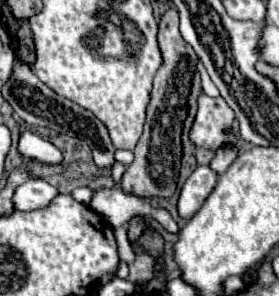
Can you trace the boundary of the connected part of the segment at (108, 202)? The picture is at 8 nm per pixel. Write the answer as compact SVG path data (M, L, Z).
M99 189L91 199L89 207L95 213L103 215L103 219L112 226L119 259L127 264L135 259L135 253L127 237L127 225L133 216L153 218L163 225L167 233L179 231L177 223L171 219L171 215L165 209L151 205L149 199L125 195L121 189Z

